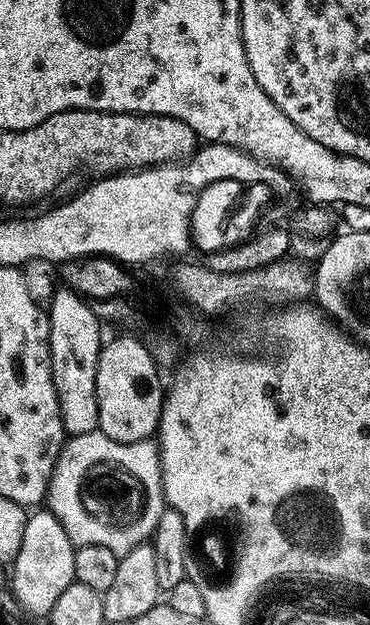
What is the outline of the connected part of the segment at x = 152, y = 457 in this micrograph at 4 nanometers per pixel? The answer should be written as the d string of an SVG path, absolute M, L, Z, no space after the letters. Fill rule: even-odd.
M100 429L91 433L74 435L62 446L57 463L53 467L53 475L49 479L47 509L63 525L63 533L72 541L74 548L83 545L103 545L111 549L118 557L126 555L131 549L142 546L152 536L159 517L166 509L165 491L161 488L161 457L156 442L120 443L111 441ZM114 463L127 469L139 481L145 490L145 507L132 523L124 527L103 525L103 521L95 521L81 507L81 478L95 465Z

